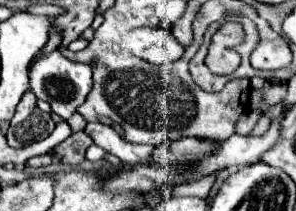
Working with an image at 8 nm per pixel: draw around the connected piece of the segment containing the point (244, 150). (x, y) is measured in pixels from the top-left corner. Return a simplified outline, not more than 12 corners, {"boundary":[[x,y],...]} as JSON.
{"boundary":[[279,116],[262,137],[228,137],[194,165],[192,181],[230,165],[252,165],[278,141]]}

